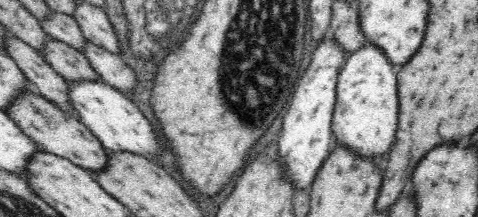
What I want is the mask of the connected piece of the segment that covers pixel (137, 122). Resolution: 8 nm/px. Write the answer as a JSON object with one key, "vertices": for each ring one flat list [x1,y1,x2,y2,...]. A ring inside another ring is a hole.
{"vertices":[[100,79,68,80,66,87,68,87,69,98,67,102,73,106,73,115,98,138,106,151,132,152,151,159,156,157,156,154,164,152,164,146,156,136,148,118,144,118,134,102,124,96,122,90,115,89]]}

